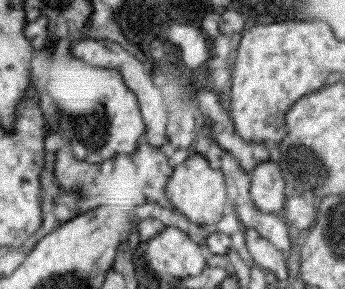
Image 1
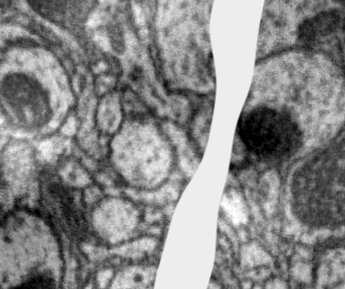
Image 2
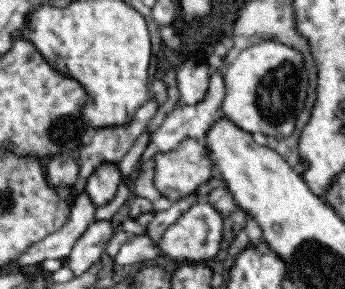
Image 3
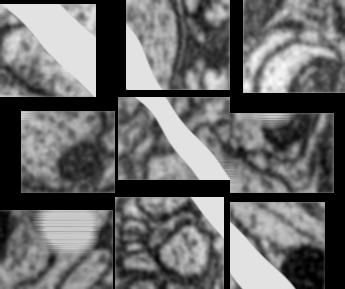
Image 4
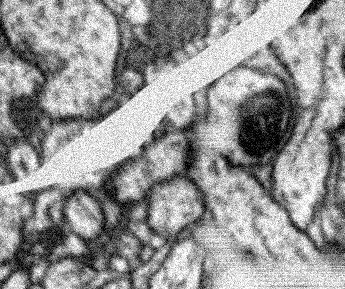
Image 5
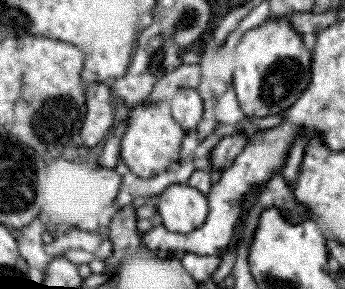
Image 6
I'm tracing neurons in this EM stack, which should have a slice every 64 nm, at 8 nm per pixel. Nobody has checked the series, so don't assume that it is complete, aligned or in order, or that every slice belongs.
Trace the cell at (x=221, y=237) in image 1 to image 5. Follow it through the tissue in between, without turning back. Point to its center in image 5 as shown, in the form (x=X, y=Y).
(x=130, y=247)

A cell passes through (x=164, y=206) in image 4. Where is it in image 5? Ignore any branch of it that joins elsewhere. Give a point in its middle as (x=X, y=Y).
(x=177, y=207)

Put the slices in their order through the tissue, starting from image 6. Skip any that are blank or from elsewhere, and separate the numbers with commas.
6, 2, 1, 4, 3, 5

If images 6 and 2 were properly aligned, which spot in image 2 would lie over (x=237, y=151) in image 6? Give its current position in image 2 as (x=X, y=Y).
(x=57, y=162)

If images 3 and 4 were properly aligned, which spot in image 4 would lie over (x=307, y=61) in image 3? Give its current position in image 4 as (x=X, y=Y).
(x=340, y=61)

